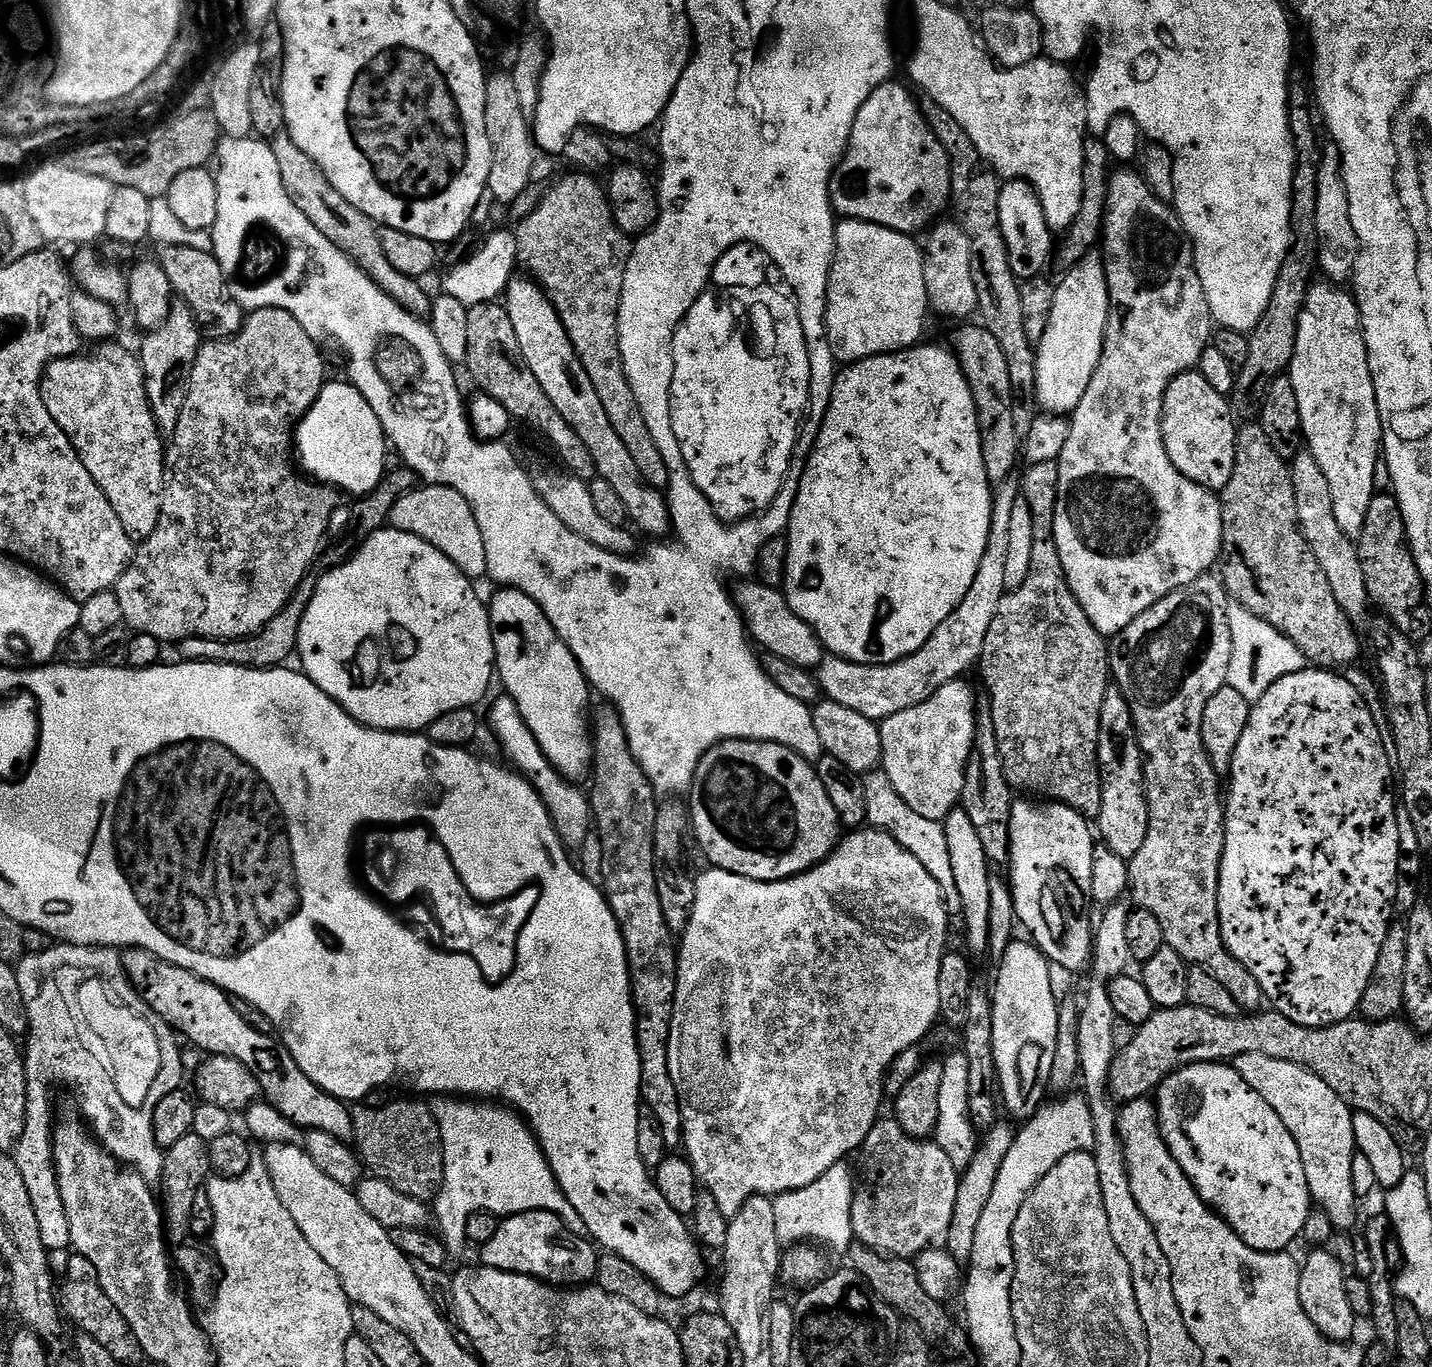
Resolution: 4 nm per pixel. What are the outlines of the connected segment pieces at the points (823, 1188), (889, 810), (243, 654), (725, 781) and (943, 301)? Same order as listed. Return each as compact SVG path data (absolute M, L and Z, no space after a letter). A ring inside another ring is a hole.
M844 1162L835 1164L830 1170L826 1170L826 1174L822 1174L822 1178L818 1178L816 1182L810 1182L810 1186L802 1186L793 1192L784 1192L781 1196L777 1196L772 1200L774 1229L777 1230L777 1238L781 1245L800 1246L805 1242L811 1242L821 1249L829 1248L832 1252L845 1251L844 1253L847 1253L853 1247L852 1193L854 1184L853 1181L848 1181L848 1168L846 1165L847 1163Z
M882 768L867 773L863 781L866 794L866 822L879 831L890 833L903 848L910 850L910 854L914 854L914 858L918 858L918 862L922 862L922 866L930 870L934 882L938 882L942 890L945 901L955 901L954 869L950 866L950 849L946 846L943 823L939 820L922 818L922 814L914 814L914 810L910 810L910 806L906 806L906 802L898 798L898 794L890 784L889 776Z
M309 574L303 582L298 586L298 590L290 598L290 602L286 605L277 616L273 618L263 628L262 631L257 632L255 636L249 636L243 640L207 640L201 636L194 636L191 640L179 641L178 648L180 648L179 659L184 662L207 662L210 664L233 664L239 668L278 668L285 663L284 660L288 655L293 655L296 652L296 643L298 642L298 630L302 626L302 618L306 614L306 606L310 606L310 598L314 598L316 593L315 575Z
M722 740L713 746L702 758L698 770L692 779L690 789L690 828L694 833L694 840L700 843L707 862L713 868L721 868L730 874L738 874L742 878L761 880L769 884L775 880L789 880L792 876L801 876L825 860L832 853L842 836L842 825L838 814L834 814L834 806L830 798L826 798L826 790L822 790L822 782L818 778L815 767L804 757L790 750L785 744L775 744L765 740Z
M939 224L927 233L928 245L925 243L922 248L928 307L935 315L937 312L940 316L953 316L956 320L975 317L978 312L978 290L974 290L974 278L970 270L970 241L959 224Z

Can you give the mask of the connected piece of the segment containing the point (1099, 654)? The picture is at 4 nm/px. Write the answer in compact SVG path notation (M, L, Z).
M1058 463L1028 464L1025 469L1022 499L1029 504L1034 518L1030 574L1026 574L1022 586L1011 589L1002 598L994 622L990 622L978 668L984 671L998 750L1004 759L1004 777L1010 787L1020 794L1035 794L1045 801L1070 806L1085 818L1096 818L1102 810L1098 746L1102 702L1110 687L1110 644L1098 634L1098 630L1094 630L1090 618L1086 618L1086 612L1078 606L1062 570L1062 558L1058 558L1058 546L1054 542Z

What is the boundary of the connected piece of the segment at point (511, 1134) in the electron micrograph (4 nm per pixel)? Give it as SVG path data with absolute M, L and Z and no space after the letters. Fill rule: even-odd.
M436 1098L431 1101L430 1107L444 1151L444 1181L434 1197L434 1224L437 1229L440 1227L438 1236L449 1253L460 1252L466 1247L467 1218L476 1212L491 1213L497 1218L517 1216L523 1212L549 1212L559 1220L571 1222L573 1232L580 1234L585 1231L584 1223L577 1218L558 1186L540 1149L540 1141L523 1116L499 1103L477 1102L472 1098Z

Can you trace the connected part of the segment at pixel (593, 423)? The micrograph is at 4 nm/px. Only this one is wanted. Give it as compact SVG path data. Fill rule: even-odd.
M516 274L502 295L502 303L510 314L514 335L518 337L518 350L522 350L526 366L530 366L530 374L538 378L538 386L546 398L554 402L554 410L558 410L558 414L570 422L570 430L582 438L582 446L590 450L597 477L610 485L617 492L618 499L626 505L631 527L637 533L645 532L652 536L648 538L667 537L664 535L672 532L672 519L665 493L661 489L651 488L646 478L642 478L642 470L638 470L630 450L626 450L626 442L622 442L614 426L610 426L610 418L606 418L606 410L602 407L602 398L598 398L598 390L594 390L594 382L590 382L590 374L586 374L586 366L582 366L566 334L566 326L562 326L562 318L548 295L540 289L535 279Z

